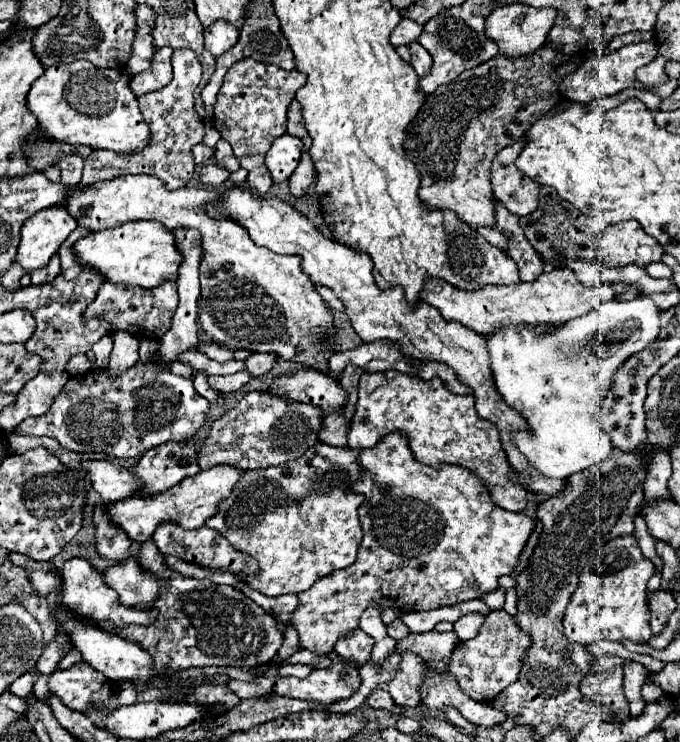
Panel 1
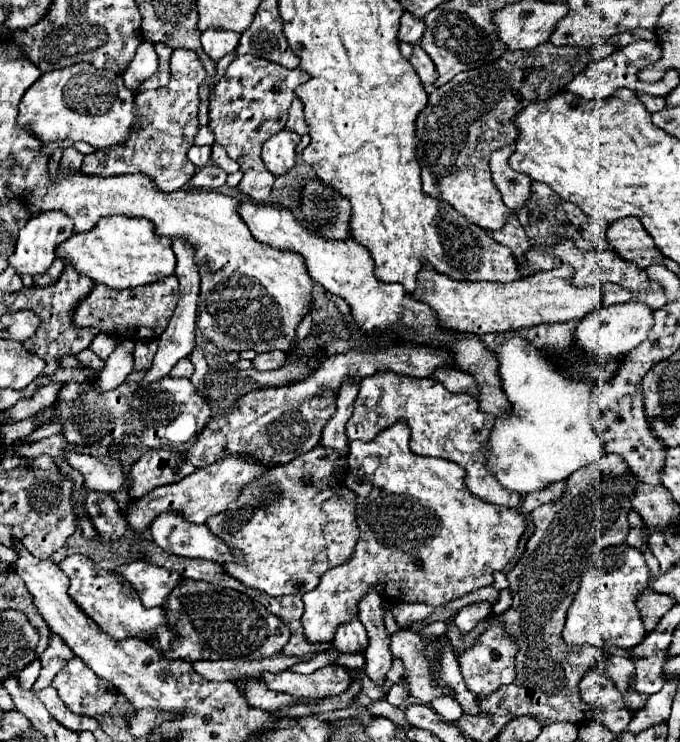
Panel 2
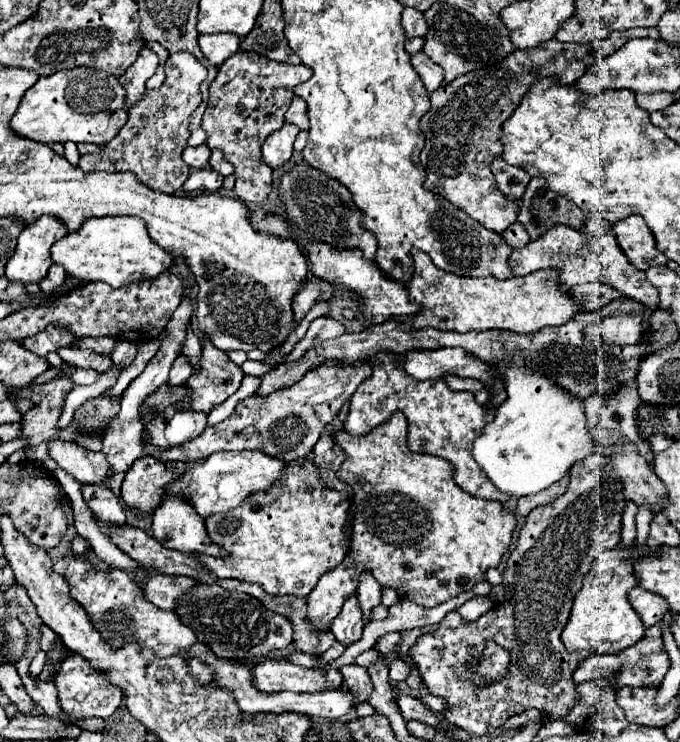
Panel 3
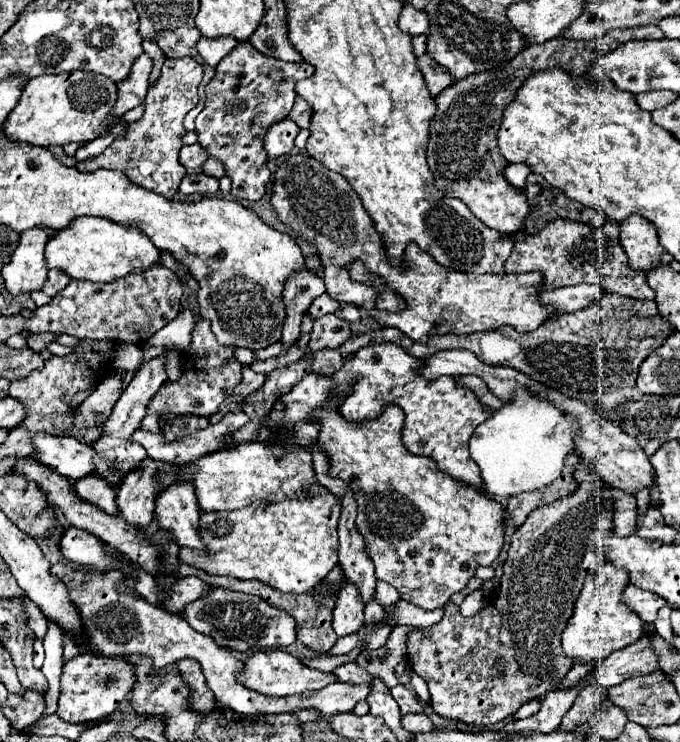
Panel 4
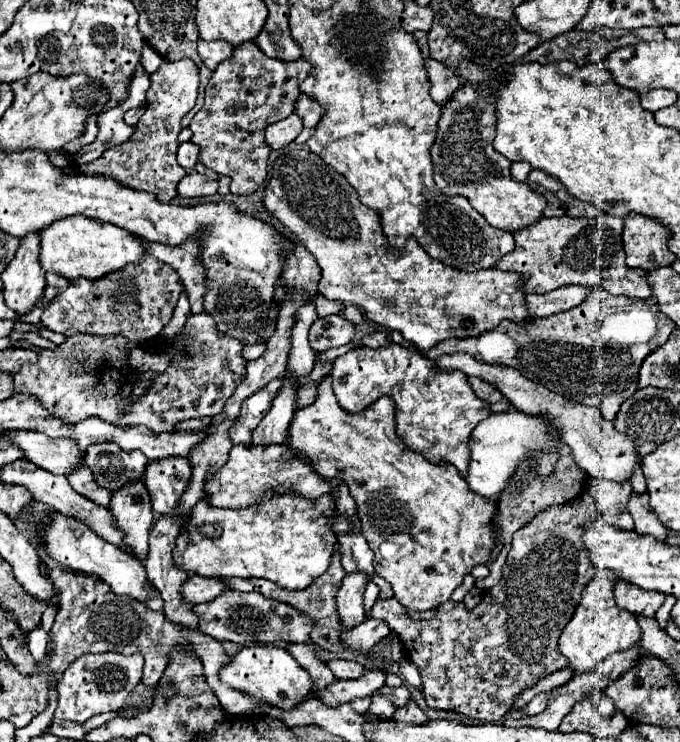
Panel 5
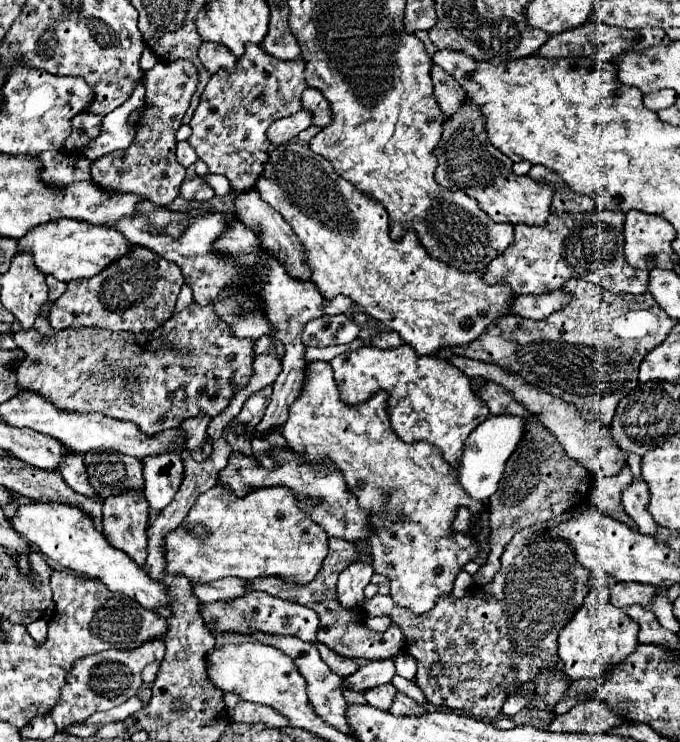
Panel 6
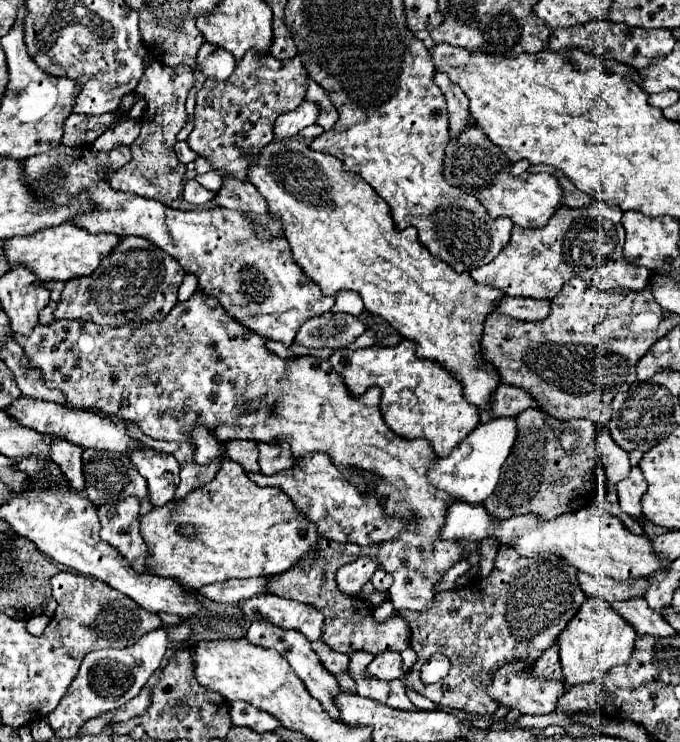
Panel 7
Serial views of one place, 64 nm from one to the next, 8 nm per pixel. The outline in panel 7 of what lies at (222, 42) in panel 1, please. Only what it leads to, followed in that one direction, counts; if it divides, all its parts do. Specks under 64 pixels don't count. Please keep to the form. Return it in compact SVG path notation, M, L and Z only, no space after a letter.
M210 42L202 44L196 62L198 62L198 70L206 78L216 78L216 80L228 78L236 66L236 60L230 52L224 52L220 46L214 46Z

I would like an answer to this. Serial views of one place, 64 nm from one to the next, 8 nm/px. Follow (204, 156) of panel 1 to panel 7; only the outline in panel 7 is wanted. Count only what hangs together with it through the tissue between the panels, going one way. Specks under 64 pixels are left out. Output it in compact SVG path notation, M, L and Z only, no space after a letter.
M176 142L174 144L174 152L176 152L178 160L184 162L184 164L188 164L188 162L192 162L196 158L196 152L186 142Z

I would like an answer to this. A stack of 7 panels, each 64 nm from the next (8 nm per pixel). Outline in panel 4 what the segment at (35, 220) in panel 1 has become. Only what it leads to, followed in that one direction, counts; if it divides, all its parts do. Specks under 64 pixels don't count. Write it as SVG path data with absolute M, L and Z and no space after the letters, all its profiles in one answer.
M32 228L32 232L20 236L18 248L2 268L2 278L10 296L42 290L48 272L44 264L44 244L48 242L48 236L52 236L52 230L46 228Z

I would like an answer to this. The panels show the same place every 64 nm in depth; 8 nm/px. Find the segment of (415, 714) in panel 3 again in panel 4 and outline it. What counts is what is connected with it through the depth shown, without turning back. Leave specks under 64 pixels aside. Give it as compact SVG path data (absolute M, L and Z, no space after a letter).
M399 684L390 688L390 693L394 700L398 702L398 706L400 706L402 712L422 712L422 706L418 704L416 696L414 696L414 694L403 685Z

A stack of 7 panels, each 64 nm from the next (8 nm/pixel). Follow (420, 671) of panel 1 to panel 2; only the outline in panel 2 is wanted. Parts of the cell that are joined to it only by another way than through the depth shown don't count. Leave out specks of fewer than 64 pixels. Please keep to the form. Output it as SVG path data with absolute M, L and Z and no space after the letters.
M400 682L400 684L394 684L394 686L388 690L386 700L388 700L390 704L402 708L402 706L406 704L406 696L408 696L408 688L406 688L404 682Z

